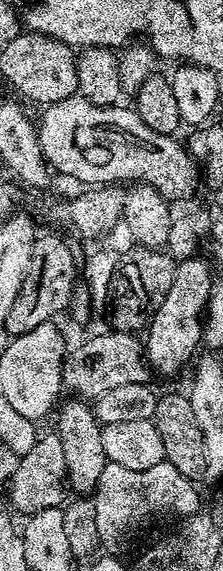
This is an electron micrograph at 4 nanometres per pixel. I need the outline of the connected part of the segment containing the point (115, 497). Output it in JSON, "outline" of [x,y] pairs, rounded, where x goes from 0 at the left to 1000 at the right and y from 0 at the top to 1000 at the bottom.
{"outline":[[[740,804],[659,823],[570,823],[570,816],[475,809],[435,856],[408,865],[453,960],[507,963],[592,925],[632,925],[700,904],[843,907],[883,902],[906,888],[883,853],[870,842],[821,837],[821,830],[803,830],[803,823],[785,823],[785,816]]]}

